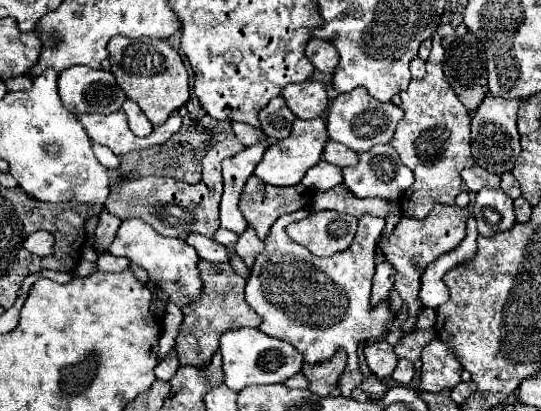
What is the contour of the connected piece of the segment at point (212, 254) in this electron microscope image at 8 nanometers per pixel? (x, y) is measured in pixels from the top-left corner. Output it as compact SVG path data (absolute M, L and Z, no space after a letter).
M191 233L187 237L187 243L197 251L197 255L205 261L211 261L211 263L223 263L223 261L229 261L229 251L227 247L219 245L217 241L205 237L205 235L199 235L199 233Z

